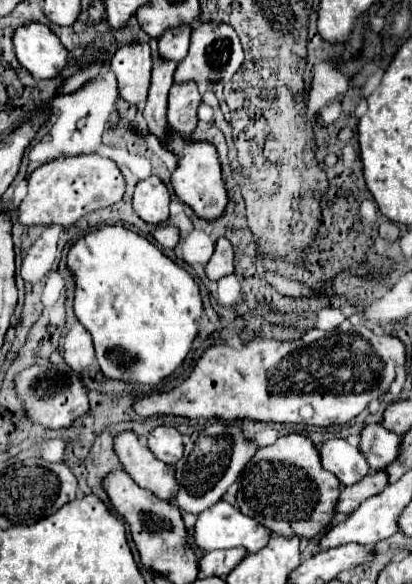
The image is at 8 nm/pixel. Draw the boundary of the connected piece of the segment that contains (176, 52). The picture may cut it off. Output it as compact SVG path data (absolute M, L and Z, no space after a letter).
M179 26L177 30L169 30L159 38L159 56L171 62L181 62L189 50L189 34L191 26Z

